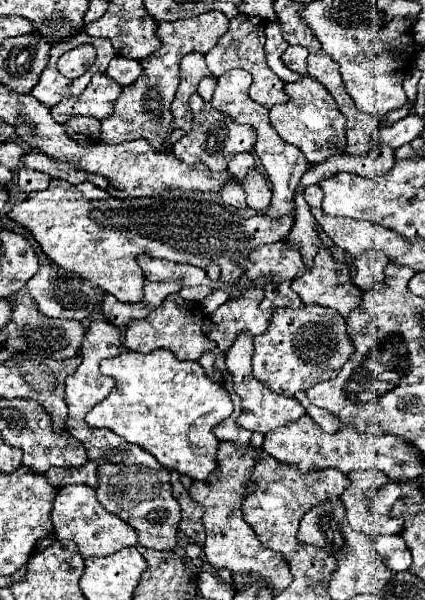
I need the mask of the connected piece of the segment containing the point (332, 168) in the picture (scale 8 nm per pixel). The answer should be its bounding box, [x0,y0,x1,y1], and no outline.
[296,144,396,195]

